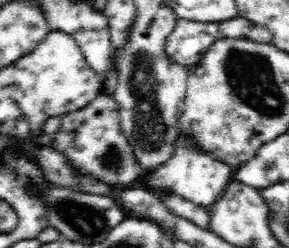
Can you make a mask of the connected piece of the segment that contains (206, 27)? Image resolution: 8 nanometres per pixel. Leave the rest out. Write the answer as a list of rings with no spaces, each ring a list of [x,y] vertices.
[[[179,19],[166,42],[166,53],[178,63],[190,66],[221,37],[220,23]]]

